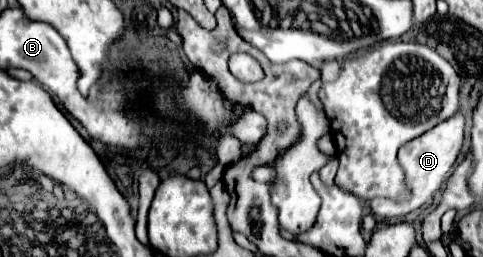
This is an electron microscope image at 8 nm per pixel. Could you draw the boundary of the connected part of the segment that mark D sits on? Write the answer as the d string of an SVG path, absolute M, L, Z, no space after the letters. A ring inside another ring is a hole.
M457 110L457 114L453 114L453 118L447 118L445 122L437 124L433 130L429 130L429 132L421 134L419 138L415 138L413 142L407 142L405 146L401 146L399 164L405 170L413 196L409 202L391 202L387 198L373 198L373 214L381 216L381 218L393 218L393 216L409 214L409 212L419 210L421 206L429 204L433 200L435 192L445 184L447 176L453 172L455 160L463 146L463 138L465 138L465 116L461 114L461 110Z

